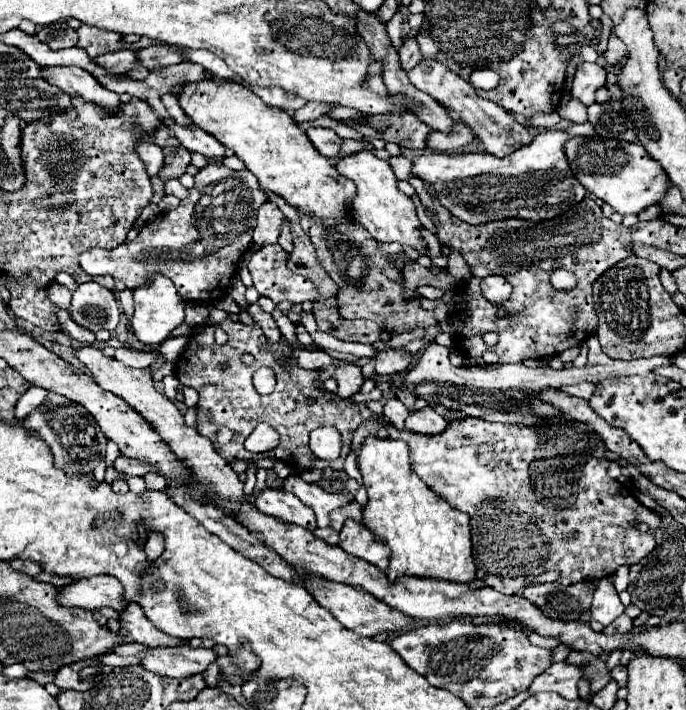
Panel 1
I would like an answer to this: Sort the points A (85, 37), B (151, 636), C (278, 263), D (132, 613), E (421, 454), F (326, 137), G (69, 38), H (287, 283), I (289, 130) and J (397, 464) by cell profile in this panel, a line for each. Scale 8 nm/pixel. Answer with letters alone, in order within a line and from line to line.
A
B D
C H
E
F
G
I
J

